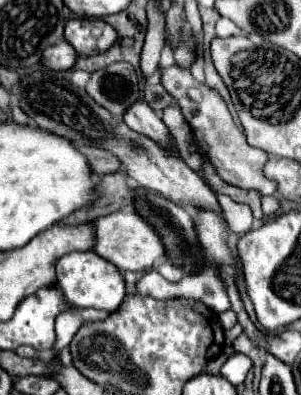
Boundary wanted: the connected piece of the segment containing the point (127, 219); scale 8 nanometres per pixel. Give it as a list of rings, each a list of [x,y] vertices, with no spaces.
[[[113,212],[105,218],[97,218],[91,222],[95,228],[95,246],[93,250],[97,254],[101,254],[101,258],[113,262],[121,272],[145,272],[153,266],[153,262],[157,258],[161,258],[165,254],[163,244],[159,242],[159,236],[155,234],[155,230],[151,226],[147,226],[143,222],[143,218],[139,218],[135,212]]]

